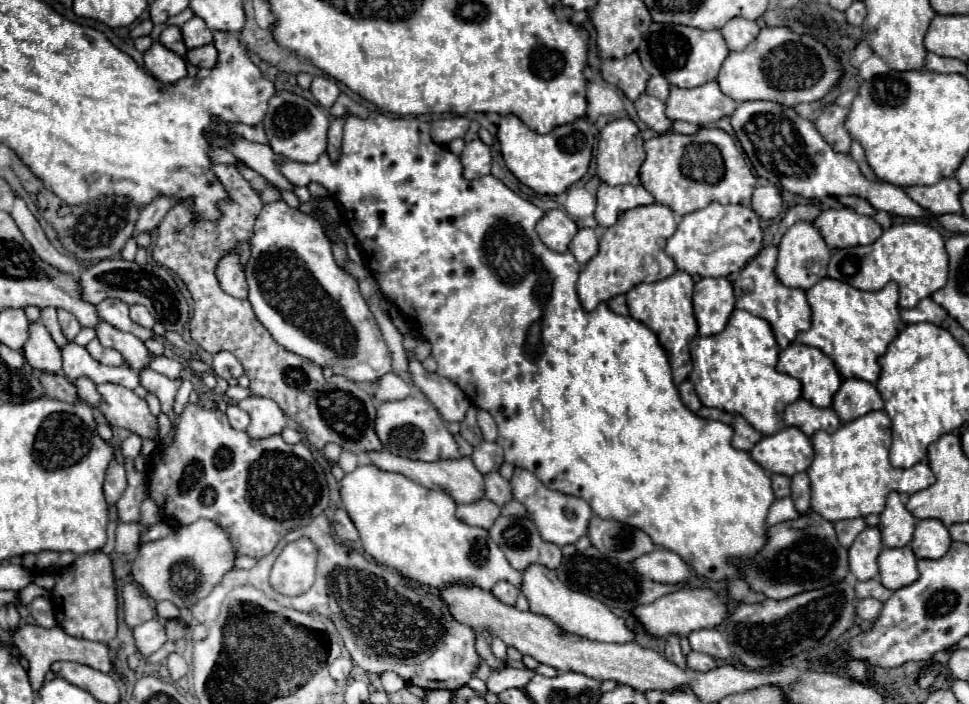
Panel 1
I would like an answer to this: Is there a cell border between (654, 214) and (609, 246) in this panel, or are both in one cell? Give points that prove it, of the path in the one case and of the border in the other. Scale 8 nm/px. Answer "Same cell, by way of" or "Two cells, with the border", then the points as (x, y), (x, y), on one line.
Same cell, by way of (653, 233), (629, 244)

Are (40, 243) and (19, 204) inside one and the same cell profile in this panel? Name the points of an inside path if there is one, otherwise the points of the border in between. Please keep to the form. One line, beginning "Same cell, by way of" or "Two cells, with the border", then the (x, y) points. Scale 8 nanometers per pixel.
Same cell, by way of (29, 225)

